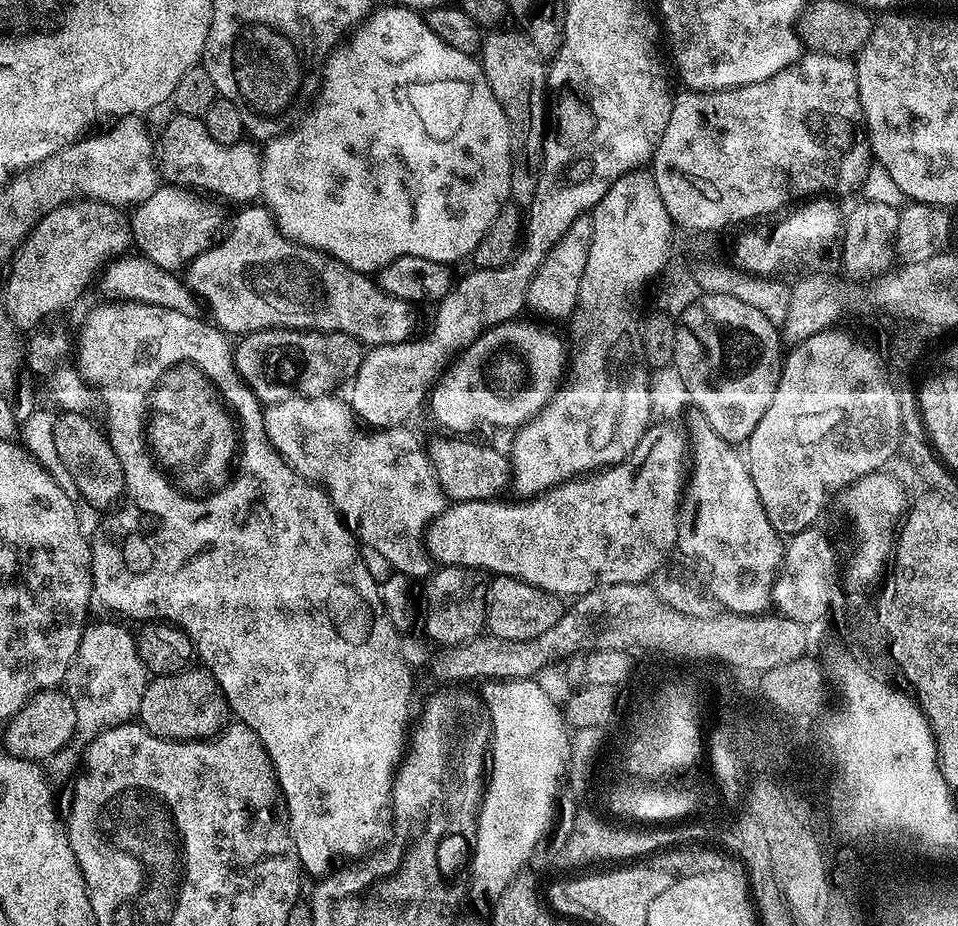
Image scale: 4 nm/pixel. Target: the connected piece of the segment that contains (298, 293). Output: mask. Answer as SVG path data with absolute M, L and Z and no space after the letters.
M244 206L237 212L240 213L233 218L232 229L225 234L224 240L217 239L186 268L188 287L202 301L217 328L228 334L261 332L264 328L291 328L293 332L341 332L350 334L365 346L400 344L413 335L413 305L386 294L386 290L382 290L369 273L354 270L327 252L319 252L293 240L281 231L276 217L267 207Z

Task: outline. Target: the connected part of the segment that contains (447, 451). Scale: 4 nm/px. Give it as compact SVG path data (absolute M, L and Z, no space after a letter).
M444 438L430 444L432 465L440 475L440 485L453 501L494 500L514 480L513 465L507 455L488 444L475 444L472 438Z

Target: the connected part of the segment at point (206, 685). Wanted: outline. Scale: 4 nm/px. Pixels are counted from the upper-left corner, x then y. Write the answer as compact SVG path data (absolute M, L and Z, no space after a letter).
M185 670L169 676L152 676L142 694L139 723L163 740L207 740L229 723L228 700L211 672Z

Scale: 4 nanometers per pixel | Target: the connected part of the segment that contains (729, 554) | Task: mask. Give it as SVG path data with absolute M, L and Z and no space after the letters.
M699 423L699 428L696 432L696 440L692 444L692 460L695 464L696 470L694 472L694 480L689 481L686 499L683 501L683 515L680 518L680 543L678 545L679 551L685 552L692 560L697 560L702 567L708 571L708 578L706 577L706 588L709 592L712 591L712 596L721 604L720 608L729 612L735 612L738 615L744 616L759 616L767 613L771 604L774 604L774 589L778 584L778 576L776 578L776 571L781 571L782 565L786 560L786 544L782 539L780 533L774 530L774 526L770 526L770 518L766 518L766 510L762 506L762 498L758 498L758 489L754 486L754 478L750 478L750 470L748 469L748 461L742 455L741 449L735 444L730 444L723 440L717 432L714 431L709 424Z

